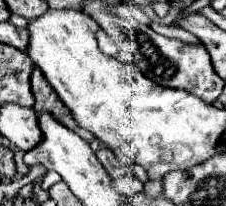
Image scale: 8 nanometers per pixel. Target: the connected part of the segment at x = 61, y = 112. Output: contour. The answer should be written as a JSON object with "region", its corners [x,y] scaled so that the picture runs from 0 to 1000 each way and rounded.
{"region":[[[146,320],[146,359],[137,359],[137,437],[146,437],[146,466],[155,466],[155,544],[217,544],[226,563],[261,573],[261,592],[279,612],[296,612],[305,631],[341,641],[367,680],[385,689],[412,689],[420,660],[367,621],[341,612],[341,592],[314,573],[314,544],[279,515],[279,495],[261,485],[261,466],[243,456],[243,437],[217,417],[217,398],[190,379],[181,340],[164,320]]]}

